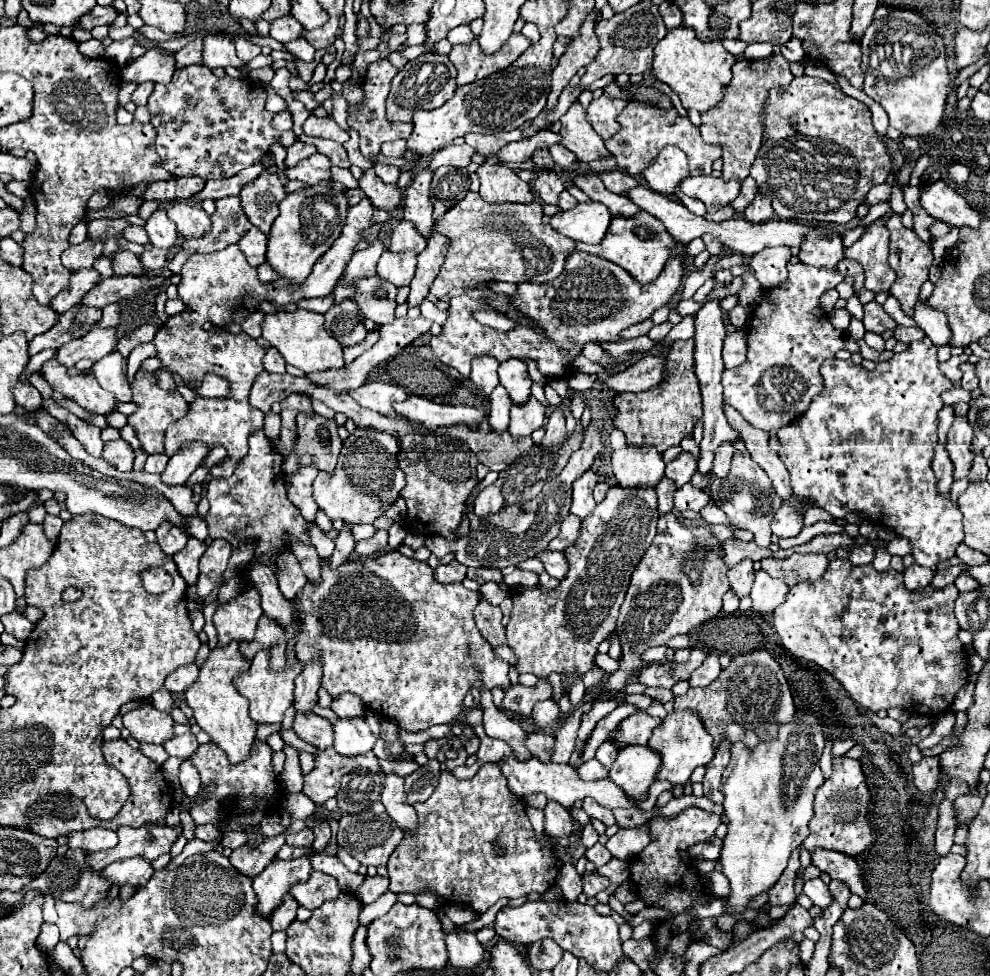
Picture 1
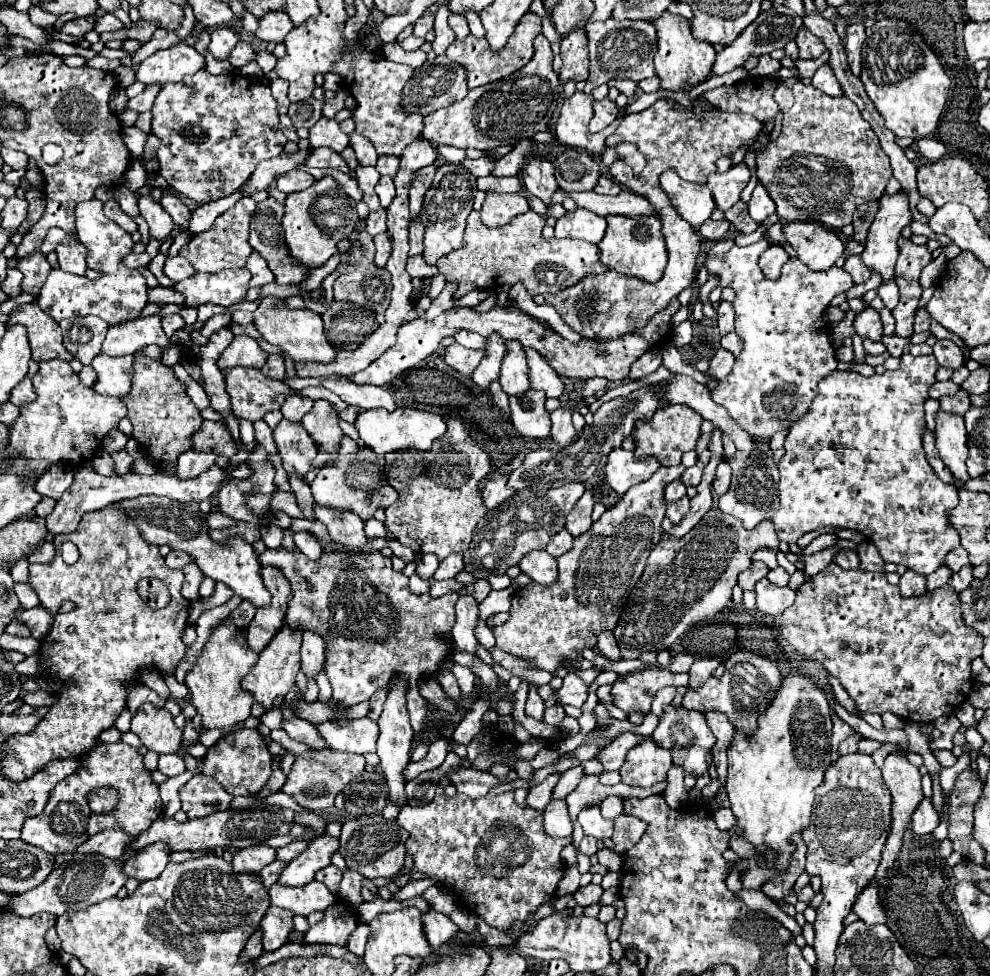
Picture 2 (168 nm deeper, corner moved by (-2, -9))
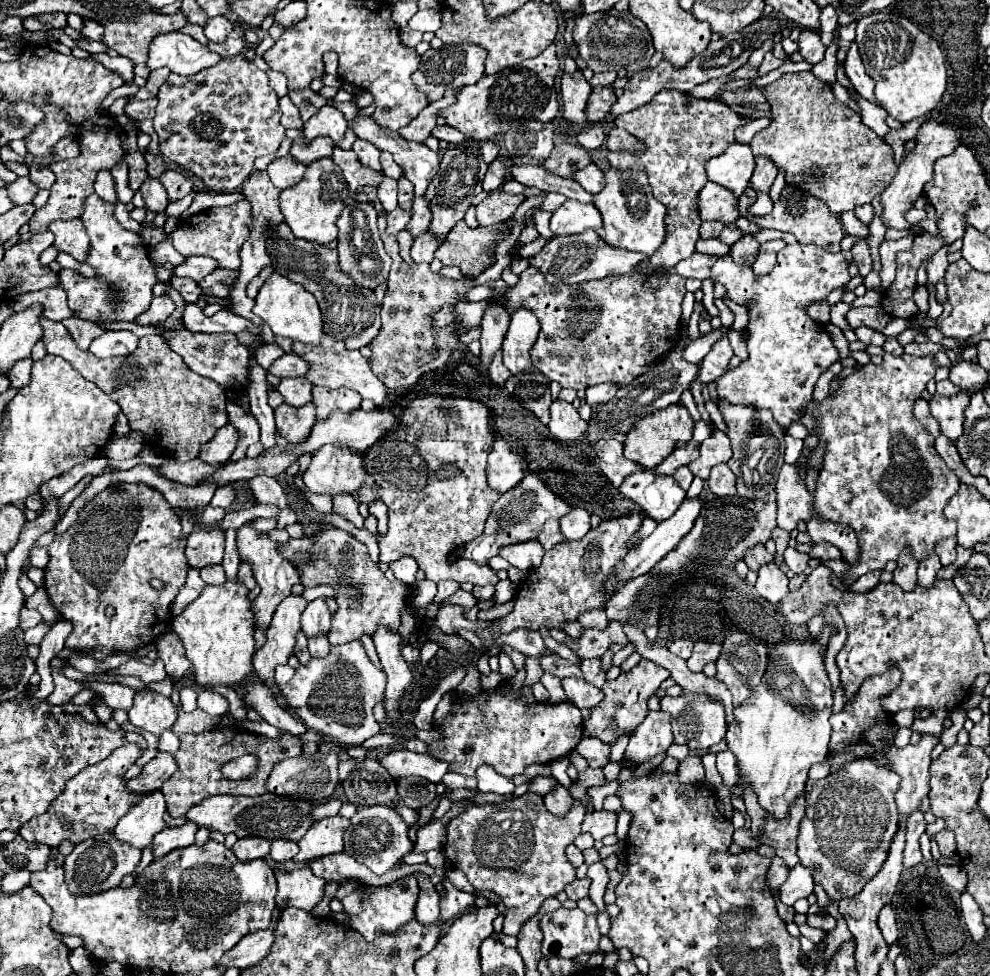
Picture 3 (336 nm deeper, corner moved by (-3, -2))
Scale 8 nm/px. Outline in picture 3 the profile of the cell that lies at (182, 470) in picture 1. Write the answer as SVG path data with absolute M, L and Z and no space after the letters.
M227 424L227 426L223 426L223 428L217 430L215 438L209 444L205 444L201 448L199 458L203 462L209 462L209 464L223 464L233 454L233 450L237 446L237 440L239 440L237 430L231 424Z

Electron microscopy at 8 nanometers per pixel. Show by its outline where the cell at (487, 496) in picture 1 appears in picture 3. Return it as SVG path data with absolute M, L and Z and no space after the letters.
M495 440L489 454L489 484L497 492L507 492L517 486L523 478L523 466L517 454L511 452L511 446L505 440Z

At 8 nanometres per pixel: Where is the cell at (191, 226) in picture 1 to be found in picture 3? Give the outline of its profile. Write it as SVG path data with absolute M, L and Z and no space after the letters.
M167 168L161 178L159 178L169 194L169 200L181 200L183 196L187 196L193 188L193 180L189 174L185 174L183 170L175 170L175 168Z

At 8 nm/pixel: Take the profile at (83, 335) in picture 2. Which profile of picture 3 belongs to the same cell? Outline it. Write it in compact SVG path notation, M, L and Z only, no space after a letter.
M77 316L63 320L63 326L69 330L71 338L79 344L81 350L87 350L89 344L91 344L91 340L97 338L99 334L103 334L103 328L99 328L95 322L91 322L91 320L81 320L81 318L77 318Z

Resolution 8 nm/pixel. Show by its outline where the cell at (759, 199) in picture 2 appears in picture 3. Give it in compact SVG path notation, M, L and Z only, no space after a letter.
M757 156L755 158L757 166L755 166L755 172L751 176L751 184L755 190L761 190L761 192L769 192L779 168L771 162L771 158L767 156Z

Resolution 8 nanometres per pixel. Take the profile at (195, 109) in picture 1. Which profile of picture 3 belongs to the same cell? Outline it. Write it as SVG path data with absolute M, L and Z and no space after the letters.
M237 54L237 56L233 56L233 58L223 58L219 64L211 66L211 68L207 68L207 70L201 70L201 72L197 72L197 74L193 74L193 76L187 76L187 78L185 78L185 76L177 76L177 74L169 74L167 82L161 86L161 90L159 90L159 94L157 94L159 104L157 104L157 108L155 108L155 118L153 118L155 130L157 130L157 134L159 134L159 150L161 150L161 154L167 156L167 158L169 158L171 162L175 162L177 166L181 166L181 168L189 170L191 174L195 174L197 178L201 178L201 180L205 182L205 186L207 186L209 190L213 190L213 192L235 192L235 190L239 190L241 184L243 184L243 182L249 178L249 174L253 172L253 162L255 162L255 158L265 156L265 154L275 154L277 148L279 148L279 144L281 144L283 138L285 138L285 128L283 128L281 122L279 122L279 118L281 118L279 98L277 98L277 94L269 88L267 82L269 82L269 80L267 80L267 74L261 72L259 68L255 68L255 64L249 62L243 54Z

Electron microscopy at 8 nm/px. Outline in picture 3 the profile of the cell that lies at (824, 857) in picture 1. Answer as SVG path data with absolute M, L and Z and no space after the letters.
M887 906L885 910L881 910L881 914L879 914L879 928L881 928L883 938L885 938L885 942L889 946L897 942L899 934L897 934L897 924L895 924L895 912L893 912L891 906Z

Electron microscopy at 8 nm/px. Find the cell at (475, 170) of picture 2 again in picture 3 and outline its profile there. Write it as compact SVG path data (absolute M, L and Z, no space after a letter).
M487 140L487 142L483 142L483 160L487 164L491 164L499 156L499 152L501 152L499 140Z

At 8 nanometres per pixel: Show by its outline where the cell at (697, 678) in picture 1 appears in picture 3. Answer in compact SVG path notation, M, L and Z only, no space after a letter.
M695 642L695 648L693 648L693 654L691 658L687 660L687 666L691 672L701 672L703 666L707 662L715 662L719 658L719 652L721 652L721 644L715 644L715 642Z

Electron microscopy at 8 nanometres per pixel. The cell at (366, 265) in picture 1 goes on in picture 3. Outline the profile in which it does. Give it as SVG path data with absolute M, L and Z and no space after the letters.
M395 208L393 212L389 212L387 216L387 232L389 234L397 234L401 230L405 230L405 226L411 220L411 210L403 210L403 208Z

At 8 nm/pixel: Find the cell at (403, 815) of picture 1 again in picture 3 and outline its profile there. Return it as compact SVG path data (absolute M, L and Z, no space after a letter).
M379 626L379 630L375 630L371 638L375 642L375 650L381 660L381 666L387 672L387 692L385 692L387 718L395 720L399 718L399 710L397 710L397 706L401 704L399 698L413 680L413 670L401 656L401 644L407 642L413 648L421 648L427 642L427 638L421 632L413 632L405 640L403 636L399 636L393 630L387 630L385 626Z

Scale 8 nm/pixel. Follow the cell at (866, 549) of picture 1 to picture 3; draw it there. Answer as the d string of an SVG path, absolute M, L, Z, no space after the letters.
M819 542L819 544L813 544L809 556L827 562L827 560L835 560L835 558L839 558L841 552L839 552L833 544L829 544L829 542Z

